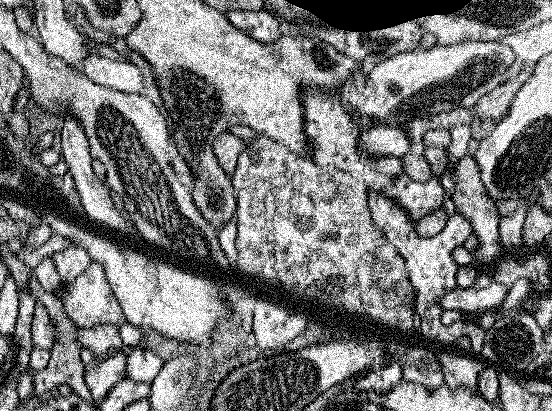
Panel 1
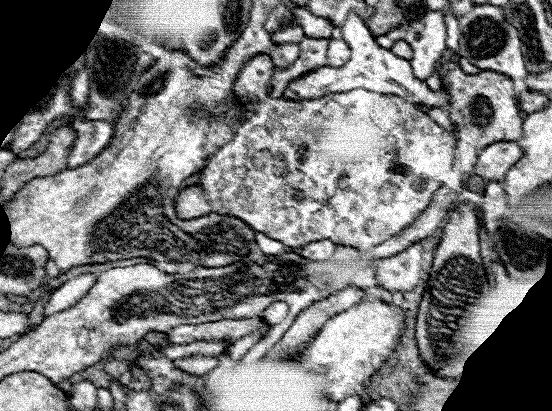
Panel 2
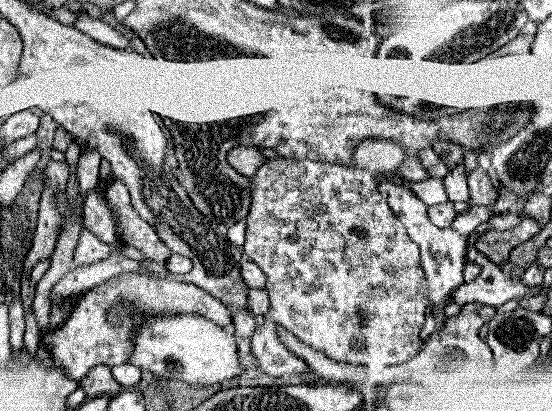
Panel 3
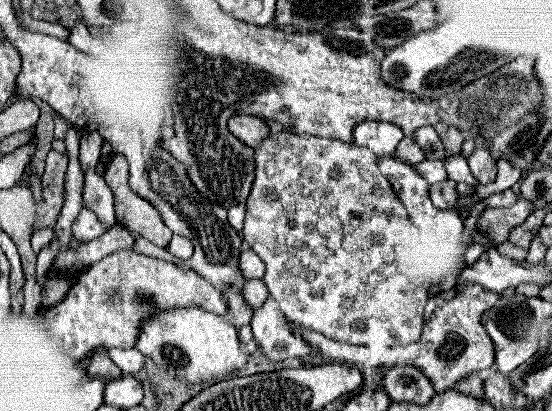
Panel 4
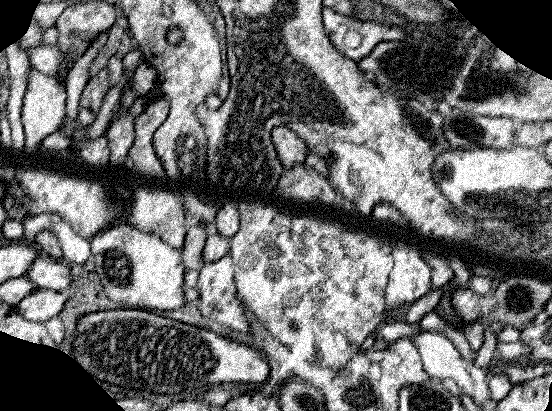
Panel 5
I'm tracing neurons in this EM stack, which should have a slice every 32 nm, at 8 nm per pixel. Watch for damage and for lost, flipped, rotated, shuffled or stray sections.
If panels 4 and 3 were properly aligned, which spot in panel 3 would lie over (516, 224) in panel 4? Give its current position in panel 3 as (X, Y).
(516, 245)

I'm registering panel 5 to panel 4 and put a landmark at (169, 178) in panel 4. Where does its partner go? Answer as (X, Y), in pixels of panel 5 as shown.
(193, 151)

